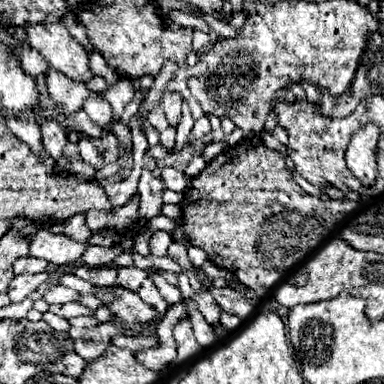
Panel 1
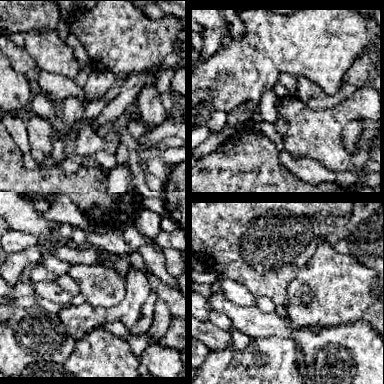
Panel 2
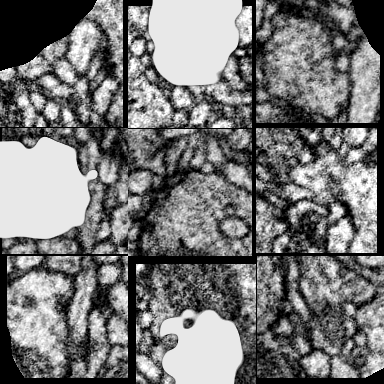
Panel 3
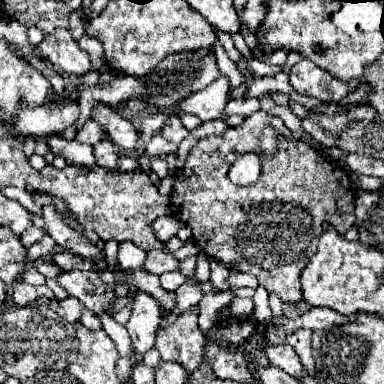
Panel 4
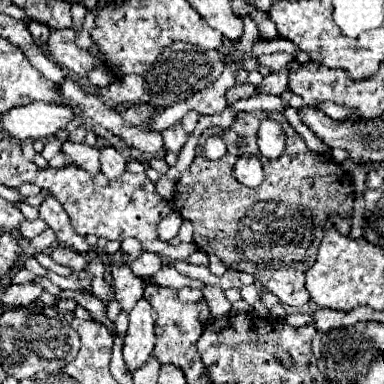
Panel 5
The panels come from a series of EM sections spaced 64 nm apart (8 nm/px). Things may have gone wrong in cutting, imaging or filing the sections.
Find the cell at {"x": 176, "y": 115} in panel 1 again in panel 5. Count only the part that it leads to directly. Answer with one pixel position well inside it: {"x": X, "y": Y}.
{"x": 175, "y": 138}

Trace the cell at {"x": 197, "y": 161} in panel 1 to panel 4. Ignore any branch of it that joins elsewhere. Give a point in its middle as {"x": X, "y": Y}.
{"x": 158, "y": 146}

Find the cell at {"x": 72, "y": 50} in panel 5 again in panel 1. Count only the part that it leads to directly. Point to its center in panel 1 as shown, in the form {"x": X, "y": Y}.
{"x": 63, "y": 53}

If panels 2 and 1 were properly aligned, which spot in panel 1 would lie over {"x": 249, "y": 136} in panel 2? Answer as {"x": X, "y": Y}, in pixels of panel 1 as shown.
{"x": 257, "y": 140}

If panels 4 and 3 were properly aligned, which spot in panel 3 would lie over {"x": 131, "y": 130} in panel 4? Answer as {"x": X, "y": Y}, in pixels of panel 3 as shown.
{"x": 213, "y": 114}

